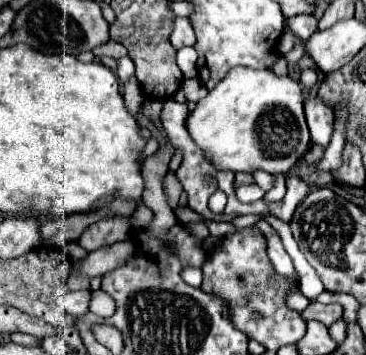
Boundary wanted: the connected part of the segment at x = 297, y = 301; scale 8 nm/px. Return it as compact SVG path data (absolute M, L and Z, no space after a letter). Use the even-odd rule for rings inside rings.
M300 290L290 292L290 294L286 296L286 302L288 302L288 306L290 306L292 310L304 310L304 308L310 304L310 300L308 300Z

